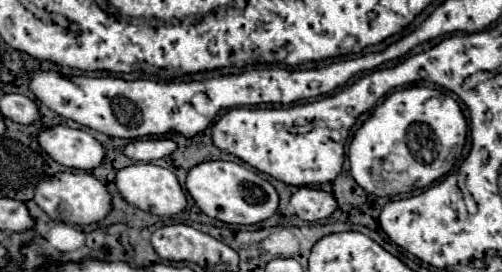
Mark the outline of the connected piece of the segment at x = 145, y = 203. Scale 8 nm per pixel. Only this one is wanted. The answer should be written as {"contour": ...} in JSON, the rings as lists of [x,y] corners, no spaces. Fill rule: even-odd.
{"contour":[[[150,162],[132,164],[132,166],[118,170],[114,182],[116,182],[118,192],[122,194],[122,198],[128,204],[132,204],[140,210],[146,210],[146,212],[152,210],[152,214],[156,214],[156,216],[172,216],[172,214],[178,214],[180,210],[186,208],[186,196],[178,184],[178,178],[168,168],[160,168]]]}

